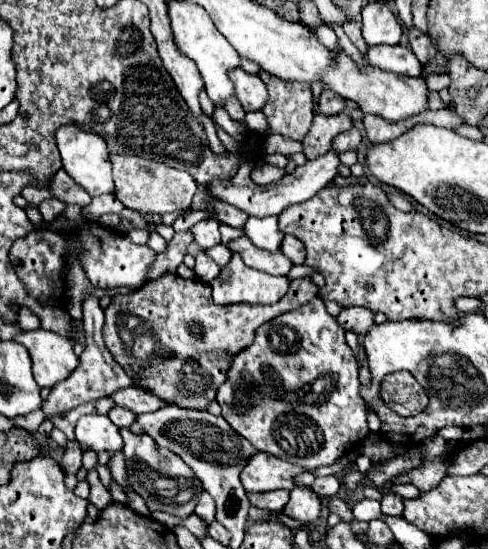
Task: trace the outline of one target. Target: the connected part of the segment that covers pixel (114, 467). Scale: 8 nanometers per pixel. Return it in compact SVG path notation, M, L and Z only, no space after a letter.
M118 451L112 459L110 459L110 471L112 471L112 477L116 479L116 483L120 487L126 487L128 485L128 477L126 477L126 463L124 463L124 455L122 451Z

